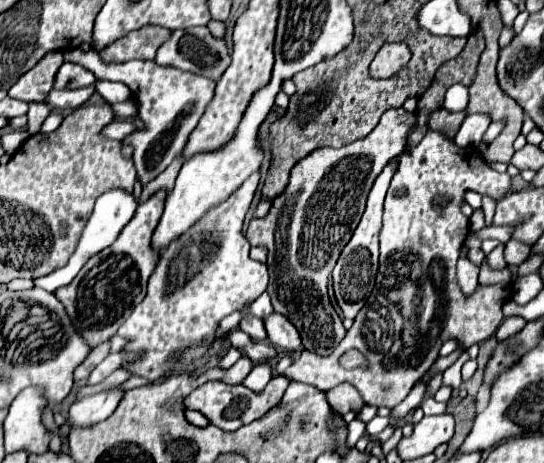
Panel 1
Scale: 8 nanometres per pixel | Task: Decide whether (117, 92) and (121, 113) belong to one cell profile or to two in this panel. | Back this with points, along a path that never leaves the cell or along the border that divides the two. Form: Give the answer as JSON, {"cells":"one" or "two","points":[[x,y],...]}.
{"cells":"two","points":[[112,104],[124,103],[130,101],[133,98]]}

